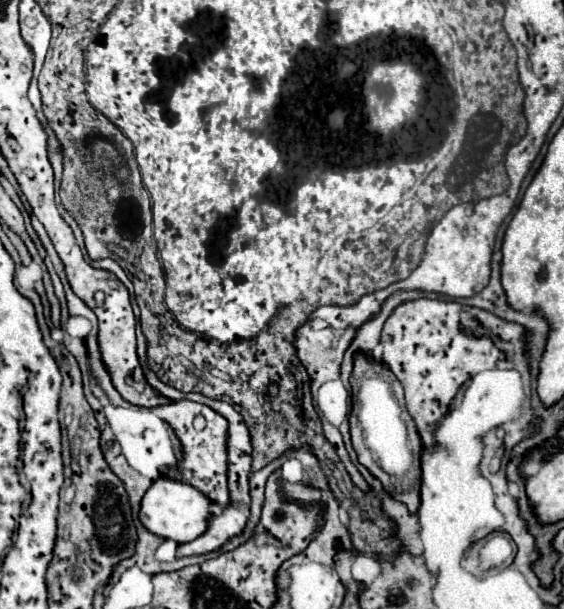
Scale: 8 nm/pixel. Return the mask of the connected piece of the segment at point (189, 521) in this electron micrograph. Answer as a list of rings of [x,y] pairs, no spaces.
[[[160,477],[144,493],[144,497],[140,501],[138,519],[142,521],[142,525],[150,533],[154,533],[162,539],[172,539],[176,543],[188,543],[188,541],[194,541],[198,535],[202,535],[206,531],[208,517],[210,517],[208,505],[210,505],[210,501],[206,499],[206,495],[196,491],[188,483],[180,483],[180,481],[174,481],[174,479],[168,479],[168,477]]]

